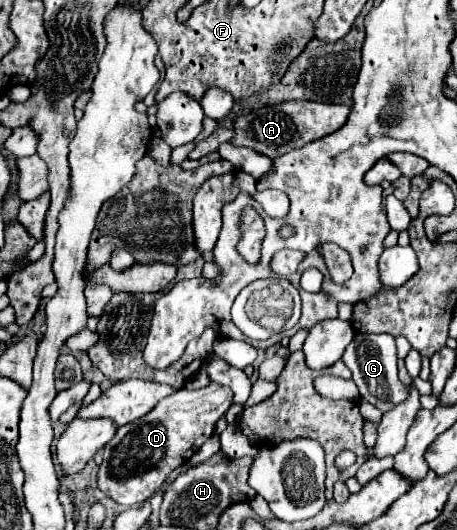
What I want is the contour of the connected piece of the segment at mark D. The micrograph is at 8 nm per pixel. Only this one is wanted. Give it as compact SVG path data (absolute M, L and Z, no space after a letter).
M207 385L205 389L197 389L197 391L181 389L175 391L171 397L165 397L165 401L159 401L157 407L149 411L145 417L119 427L117 435L103 449L103 463L99 467L99 489L107 497L111 497L113 501L125 507L133 507L149 499L153 491L169 477L169 473L177 469L181 463L185 463L197 451L201 439L207 441L213 435L215 423L231 407L231 399L233 399L231 389L225 389L221 385Z

